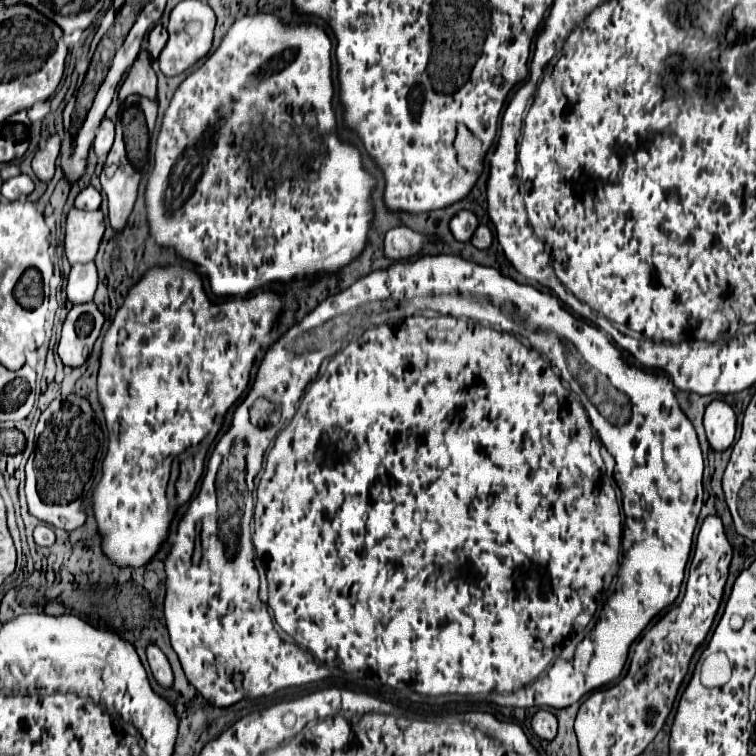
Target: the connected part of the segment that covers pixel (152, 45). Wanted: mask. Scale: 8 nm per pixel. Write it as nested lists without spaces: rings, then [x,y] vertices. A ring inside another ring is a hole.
[[[154,25],[154,29],[148,33],[148,53],[152,59],[156,59],[162,51],[162,47],[166,45],[166,39],[168,39],[168,33],[164,29],[164,25]]]

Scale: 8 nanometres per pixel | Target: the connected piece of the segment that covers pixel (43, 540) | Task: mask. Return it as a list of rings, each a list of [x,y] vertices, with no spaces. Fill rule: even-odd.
[[[38,525],[38,527],[34,529],[34,541],[36,541],[38,545],[42,545],[42,547],[54,545],[54,531],[52,531],[52,527],[48,527],[48,525]]]

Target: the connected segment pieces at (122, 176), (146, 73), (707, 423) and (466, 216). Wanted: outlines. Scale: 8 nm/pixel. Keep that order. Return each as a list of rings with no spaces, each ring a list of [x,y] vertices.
[[[124,157],[116,171],[106,173],[106,169],[100,175],[102,189],[108,195],[108,211],[110,211],[110,225],[112,229],[122,229],[126,225],[126,217],[132,213],[136,195],[138,195],[138,183],[140,183],[140,171]]]
[[[144,53],[140,55],[132,69],[128,71],[126,79],[122,81],[120,85],[120,99],[124,101],[130,93],[136,93],[136,95],[144,95],[144,97],[150,97],[154,99],[156,97],[156,73],[152,69],[152,59]]]
[[[714,399],[704,413],[704,429],[714,451],[726,451],[736,435],[736,415],[730,405]]]
[[[460,211],[450,219],[450,231],[458,241],[470,241],[470,235],[478,227],[478,219],[472,211]]]

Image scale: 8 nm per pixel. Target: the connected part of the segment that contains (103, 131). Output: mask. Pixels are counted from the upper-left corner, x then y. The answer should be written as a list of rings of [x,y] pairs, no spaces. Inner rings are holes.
[[[104,117],[98,131],[96,131],[96,139],[94,139],[94,151],[96,155],[104,155],[110,151],[114,143],[114,121]]]

